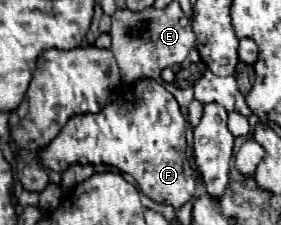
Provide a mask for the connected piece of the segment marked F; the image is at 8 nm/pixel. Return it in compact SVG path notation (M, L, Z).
M143 79L129 89L127 103L119 99L95 115L73 115L63 131L45 149L39 149L39 161L59 173L71 163L107 163L133 175L147 197L181 207L193 197L197 183L185 147L185 119L175 97L161 83Z

